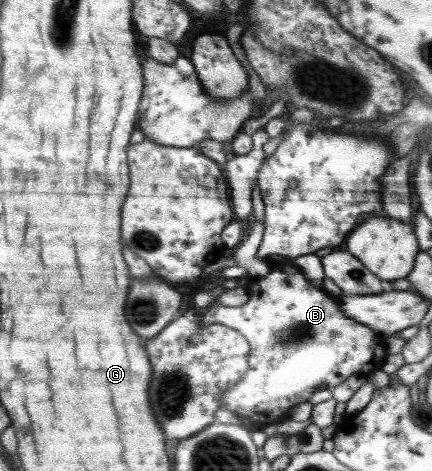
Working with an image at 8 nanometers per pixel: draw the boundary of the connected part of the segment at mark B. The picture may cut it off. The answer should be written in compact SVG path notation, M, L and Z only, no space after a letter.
M276 265L272 266L272 270L267 276L249 279L246 285L249 296L246 304L242 304L242 306L238 307L212 304L201 312L203 325L215 325L218 323L232 327L233 329L239 330L240 334L243 334L248 342L251 342L251 358L247 373L244 374L242 381L232 386L232 389L223 394L222 404L226 409L231 410L233 414L238 415L239 418L248 418L250 422L268 422L269 424L278 422L278 408L280 408L280 416L282 416L282 414L286 414L286 410L290 410L292 406L298 406L298 404L310 400L310 394L316 392L320 386L322 386L322 388L328 386L328 388L331 389L332 387L342 385L343 382L347 380L348 376L352 377L352 374L358 375L358 372L362 372L362 376L366 377L371 372L376 372L376 370L382 368L385 359L384 356L386 356L386 350L384 350L384 346L380 344L380 338L378 338L378 333L375 330L372 330L371 327L366 325L360 326L360 322L344 314L344 311L338 306L339 303L324 290L318 290L318 287L315 287L314 284L311 283L308 284L308 288L302 288L302 272L300 272L298 268L296 268L296 270L292 270L292 268L275 270L275 268Z

